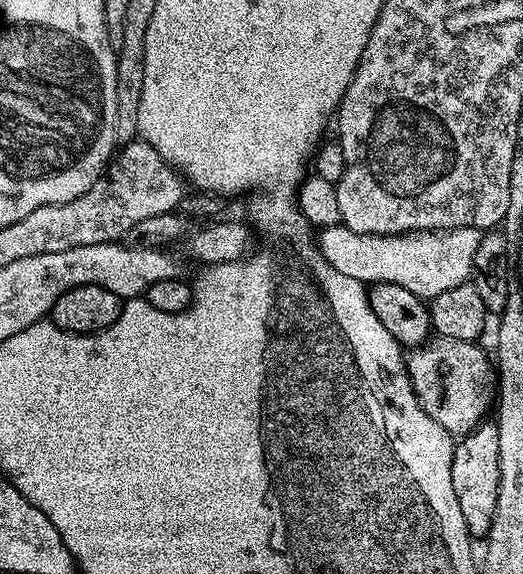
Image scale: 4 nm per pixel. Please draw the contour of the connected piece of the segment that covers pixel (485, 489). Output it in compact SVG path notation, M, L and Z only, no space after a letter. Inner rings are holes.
M483 423L454 446L452 459L452 488L464 511L464 523L471 538L482 539L490 532L496 495L500 495L500 435L494 423Z

